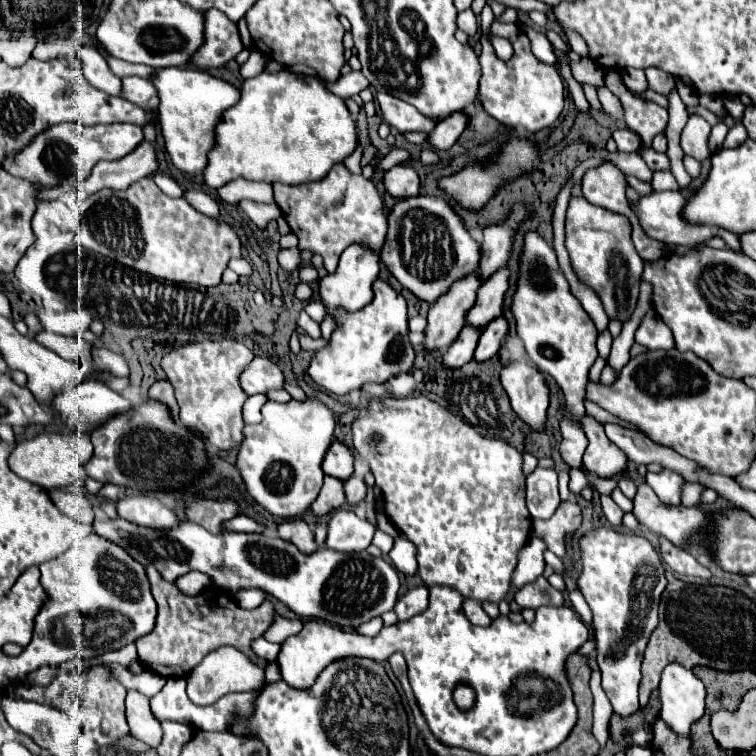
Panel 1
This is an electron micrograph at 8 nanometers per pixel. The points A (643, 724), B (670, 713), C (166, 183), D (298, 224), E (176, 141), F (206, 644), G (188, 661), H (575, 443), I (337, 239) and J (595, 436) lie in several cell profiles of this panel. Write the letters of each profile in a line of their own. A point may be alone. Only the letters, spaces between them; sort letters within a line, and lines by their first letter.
A
B
C
D I
E
F G
H
J

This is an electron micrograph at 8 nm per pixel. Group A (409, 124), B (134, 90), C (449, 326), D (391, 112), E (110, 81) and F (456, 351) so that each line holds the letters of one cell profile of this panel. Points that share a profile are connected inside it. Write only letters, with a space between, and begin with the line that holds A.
A D
B
C
E
F

